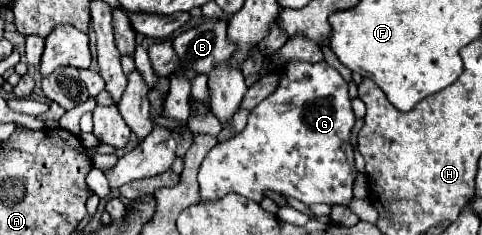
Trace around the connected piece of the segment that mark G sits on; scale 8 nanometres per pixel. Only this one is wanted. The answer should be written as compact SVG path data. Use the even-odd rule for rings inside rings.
M293 61L279 69L281 83L273 95L263 99L249 115L247 127L231 137L229 141L217 143L201 163L199 187L201 199L211 201L227 193L239 193L251 201L261 201L265 191L283 193L311 203L327 205L349 205L353 199L353 183L357 169L353 163L351 129L355 125L355 113L351 107L351 97L347 93L347 81L337 69L323 63L303 63Z

